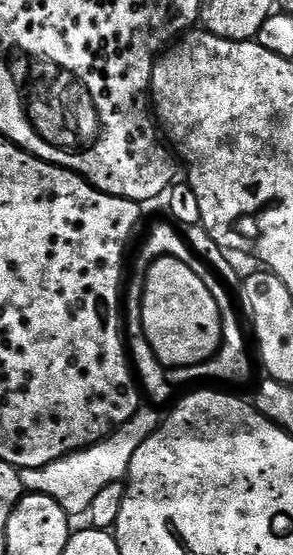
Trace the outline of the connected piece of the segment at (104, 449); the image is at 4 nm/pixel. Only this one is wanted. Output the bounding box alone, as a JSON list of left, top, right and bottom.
[20,408,162,516]

